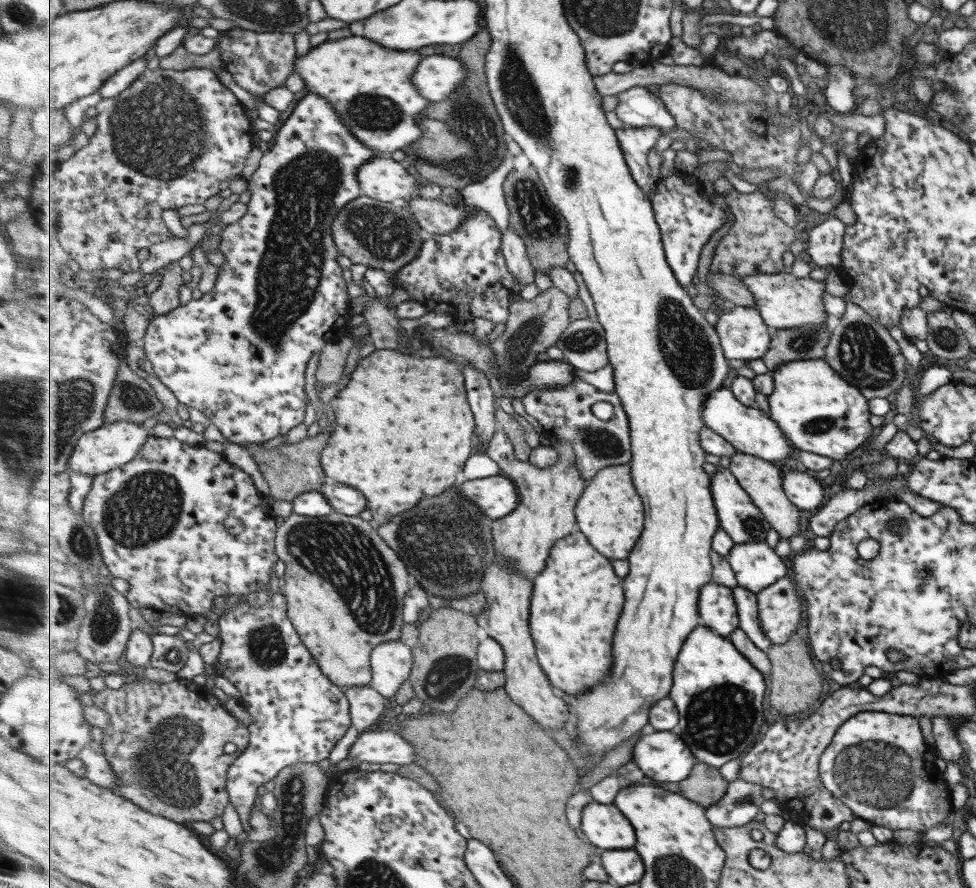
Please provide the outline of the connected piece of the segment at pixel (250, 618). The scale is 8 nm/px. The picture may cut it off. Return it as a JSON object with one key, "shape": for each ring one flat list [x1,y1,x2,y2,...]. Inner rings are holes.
{"shape":[[284,590,275,593,269,603,255,607,243,599,234,608,219,616,222,654,217,671,229,680,240,693,240,700,251,715,250,743,243,754,229,766,227,792,238,814,243,830,250,831,250,812,257,797,261,796,263,784,275,780,276,776,289,765,317,763,330,758,333,749,353,726,350,714,350,700,345,689,336,685,323,671,318,660,302,642,298,629,288,613,288,601]]}

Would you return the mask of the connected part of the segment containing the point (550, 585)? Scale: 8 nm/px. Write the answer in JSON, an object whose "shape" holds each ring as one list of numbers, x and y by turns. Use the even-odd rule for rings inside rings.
{"shape":[[583,532,559,539,550,552,547,568,535,577,535,596,530,608,530,629,546,675,560,694,580,695,592,689,611,672,613,666,613,634,617,630,619,616,625,606,623,580,615,574,613,564,601,552,597,552]]}

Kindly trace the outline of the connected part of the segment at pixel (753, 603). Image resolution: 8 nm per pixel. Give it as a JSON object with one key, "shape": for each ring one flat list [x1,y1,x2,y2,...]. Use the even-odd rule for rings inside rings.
{"shape":[[739,585,732,590,738,605,740,627,761,651,769,651,773,643,766,639,761,626,758,594]]}

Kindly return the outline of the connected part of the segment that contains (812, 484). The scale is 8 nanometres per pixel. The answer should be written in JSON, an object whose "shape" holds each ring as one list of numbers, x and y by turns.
{"shape":[[806,469,785,470,783,482,787,496,800,509,811,510,821,504,823,500,821,486,807,476]]}

